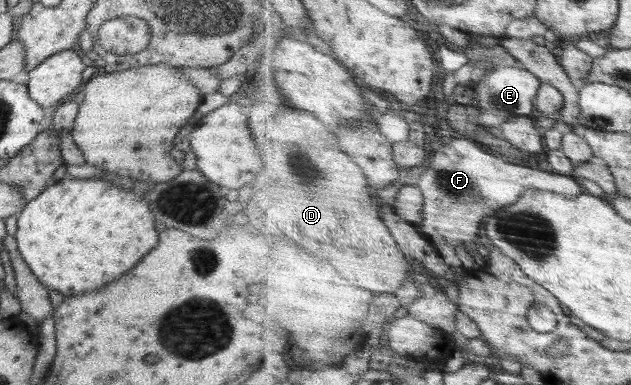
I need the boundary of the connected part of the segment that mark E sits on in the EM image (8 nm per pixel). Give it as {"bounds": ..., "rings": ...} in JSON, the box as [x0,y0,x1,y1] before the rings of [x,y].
{"bounds":[475,66,544,129],"rings":[[[523,66],[515,68],[497,68],[491,74],[484,76],[475,85],[477,104],[481,104],[481,123],[497,129],[515,116],[529,116],[535,108],[535,100],[539,97],[544,81],[537,73],[530,72]]]}

